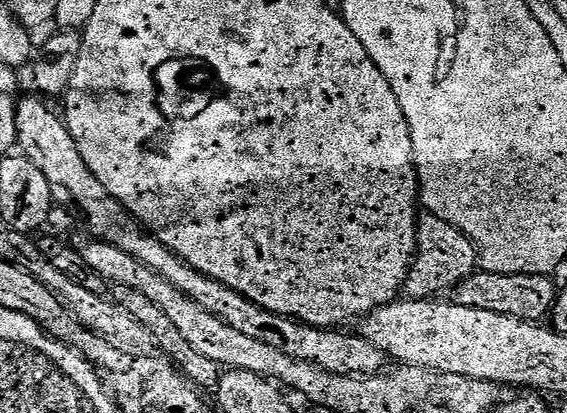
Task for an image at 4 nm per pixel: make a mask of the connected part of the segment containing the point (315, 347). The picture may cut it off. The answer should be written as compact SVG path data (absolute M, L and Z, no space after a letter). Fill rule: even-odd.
M285 314L273 315L272 321L274 347L288 356L311 362L313 366L330 370L334 374L377 374L387 365L387 355L383 354L380 348L376 348L376 344L357 333L341 334L343 331L338 328L308 326L304 322L286 317Z

